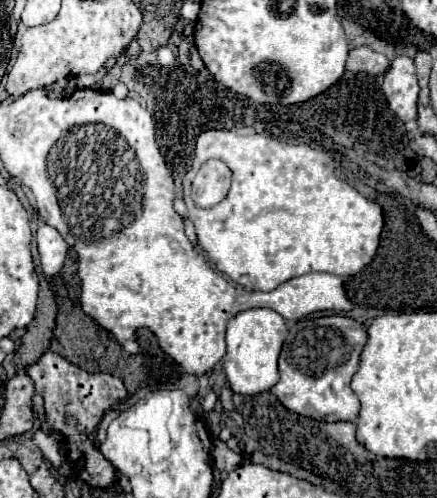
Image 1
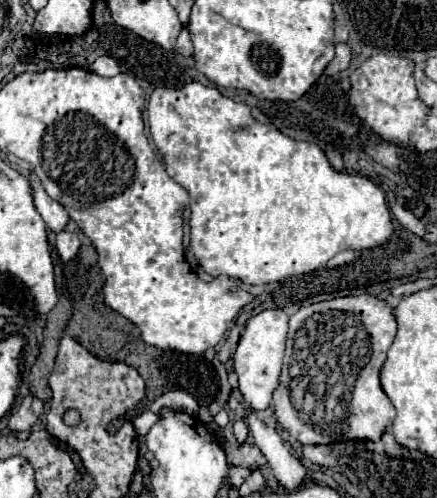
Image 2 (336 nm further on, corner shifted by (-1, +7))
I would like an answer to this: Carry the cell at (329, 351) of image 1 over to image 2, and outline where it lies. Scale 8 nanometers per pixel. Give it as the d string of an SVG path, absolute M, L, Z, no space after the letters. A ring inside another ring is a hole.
M346 296L300 308L290 318L280 384L274 390L278 422L300 444L330 444L338 440L378 440L394 420L394 406L382 392L378 372L396 336L392 306L376 296Z

